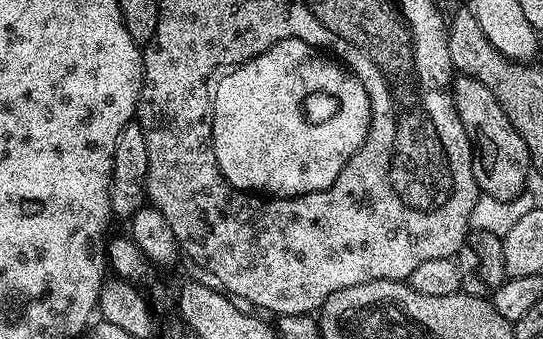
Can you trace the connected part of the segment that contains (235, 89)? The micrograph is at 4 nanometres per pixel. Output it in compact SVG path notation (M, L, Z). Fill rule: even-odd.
M286 39L265 49L265 53L261 53L256 59L251 59L248 63L241 64L240 67L231 68L216 82L211 124L213 125L211 144L217 157L217 165L231 186L236 187L239 191L262 193L267 197L294 197L308 195L314 191L324 191L333 185L333 181L337 181L341 169L345 169L347 162L357 153L357 149L365 141L367 130L371 124L371 106L362 81L356 75L352 75L346 67L340 65L334 58L310 47L305 41Z

